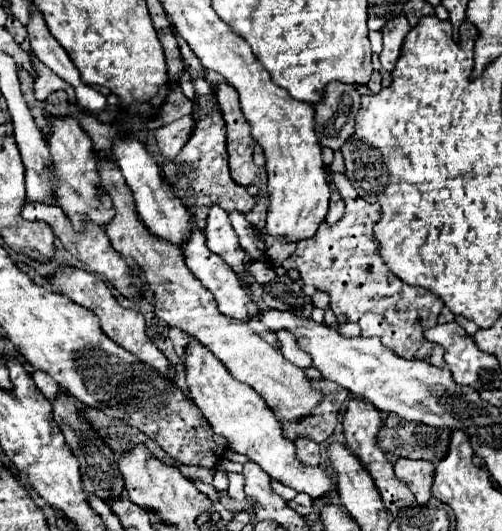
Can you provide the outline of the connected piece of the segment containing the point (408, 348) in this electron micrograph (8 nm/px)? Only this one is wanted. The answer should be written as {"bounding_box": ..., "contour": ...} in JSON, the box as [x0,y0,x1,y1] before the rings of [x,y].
{"bounding_box":[283,179,445,367],"contour":[[[343,179],[343,189],[339,191],[343,191],[343,199],[347,205],[345,217],[331,227],[327,223],[321,223],[315,237],[297,243],[297,251],[293,253],[293,257],[289,257],[283,263],[283,267],[297,269],[303,283],[311,283],[315,289],[327,291],[331,295],[331,309],[339,323],[357,323],[361,327],[361,335],[365,337],[377,335],[389,349],[393,349],[401,357],[425,359],[427,363],[435,367],[445,367],[443,349],[435,343],[429,343],[423,335],[423,331],[429,327],[429,291],[421,287],[405,285],[387,269],[387,265],[383,265],[381,255],[377,255],[377,241],[375,241],[373,228],[381,219],[381,207],[361,199],[347,179]]]}

